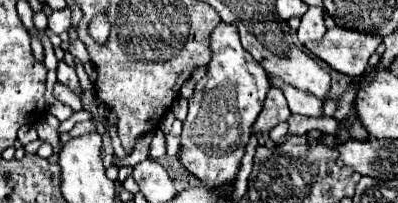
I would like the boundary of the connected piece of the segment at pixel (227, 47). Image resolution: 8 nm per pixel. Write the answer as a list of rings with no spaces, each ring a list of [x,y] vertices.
[[[219,23],[211,37],[211,61],[205,77],[195,85],[189,99],[189,113],[183,121],[179,161],[205,185],[225,185],[237,177],[245,145],[251,137],[251,125],[257,119],[265,95],[271,89],[269,77],[261,65],[241,47],[237,27]]]

